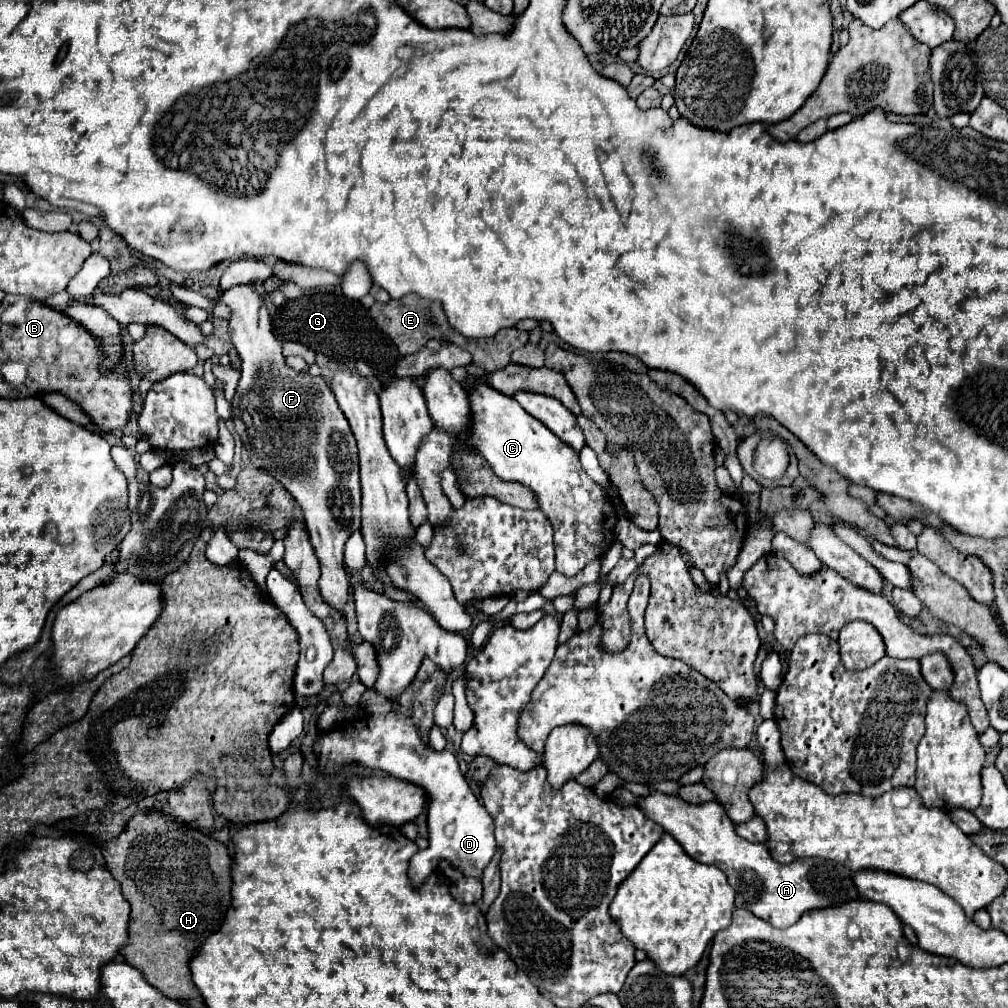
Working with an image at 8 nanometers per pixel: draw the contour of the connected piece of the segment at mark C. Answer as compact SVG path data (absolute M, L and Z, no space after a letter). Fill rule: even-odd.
M479 384L475 392L469 392L469 400L473 406L471 442L477 452L501 480L527 486L537 496L543 514L551 520L557 572L575 576L587 562L601 558L615 542L615 524L607 520L607 494L603 494L603 488L585 474L579 454L561 442L545 424L527 414L511 396L503 396L487 388L487 384Z

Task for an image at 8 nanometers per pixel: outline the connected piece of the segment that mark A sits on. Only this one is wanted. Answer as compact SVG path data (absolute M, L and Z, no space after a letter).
M653 790L649 796L641 798L637 806L649 820L657 822L667 834L671 834L691 858L701 864L717 866L727 874L729 884L735 890L737 908L753 912L775 928L789 928L801 918L801 914L809 910L837 906L841 902L859 898L849 868L819 858L803 858L791 864L775 862L765 844L753 844L737 836L735 824L731 822L723 806L717 804L717 800L691 804L679 800L679 796L669 796Z

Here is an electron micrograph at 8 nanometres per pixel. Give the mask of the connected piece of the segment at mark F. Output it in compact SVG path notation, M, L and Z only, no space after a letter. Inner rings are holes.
M175 282L169 284L169 290L179 302L189 304L189 306L199 306L199 308L208 310L208 302L213 302L213 304L223 302L231 308L233 316L229 320L229 332L231 332L231 342L237 348L239 358L241 358L241 380L239 380L235 398L231 402L235 430L241 436L251 456L253 466L263 468L265 472L271 472L271 476L281 480L281 484L285 484L285 488L293 494L293 498L301 506L309 536L311 536L311 544L321 562L321 578L319 578L321 598L329 608L333 608L339 614L345 614L345 608L349 602L349 582L347 582L345 568L343 568L343 546L347 538L361 526L361 484L359 484L359 462L357 462L355 438L331 388L319 376L309 376L307 370L295 372L285 364L285 358L281 354L281 342L273 336L269 312L261 298L263 282L235 286L214 300L209 300L197 292L191 292L185 286L175 284Z

